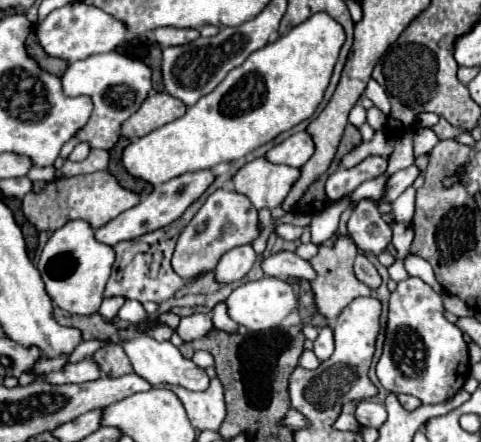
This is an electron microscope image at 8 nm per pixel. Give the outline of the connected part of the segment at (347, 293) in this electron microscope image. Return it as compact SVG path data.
M338 236L336 242L332 246L320 246L320 252L316 254L316 258L312 258L312 266L318 272L316 282L312 282L314 288L314 296L316 296L316 306L320 310L320 314L324 314L330 322L334 322L340 312L358 296L372 296L372 288L364 286L352 270L354 264L354 248L356 244L352 242L350 236Z

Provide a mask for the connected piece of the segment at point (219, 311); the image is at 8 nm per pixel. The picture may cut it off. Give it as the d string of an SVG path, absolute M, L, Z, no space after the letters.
M220 302L220 304L214 306L214 310L212 310L212 322L214 322L214 328L224 330L224 332L236 332L238 330L238 324L228 316L228 306L224 302Z

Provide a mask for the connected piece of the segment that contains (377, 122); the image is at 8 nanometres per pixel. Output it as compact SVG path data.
M378 108L368 110L368 124L370 124L374 130L382 130L384 124L386 124L386 114L382 114Z

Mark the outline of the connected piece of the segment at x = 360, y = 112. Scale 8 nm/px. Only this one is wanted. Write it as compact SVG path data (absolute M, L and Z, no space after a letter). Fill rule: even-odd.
M356 104L350 111L348 121L355 127L360 128L366 122L366 110L360 104Z

